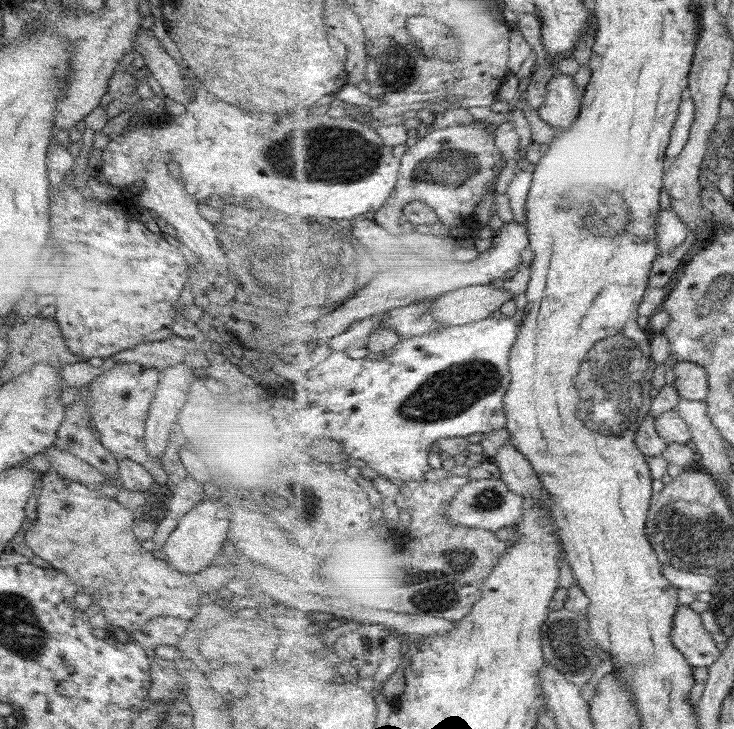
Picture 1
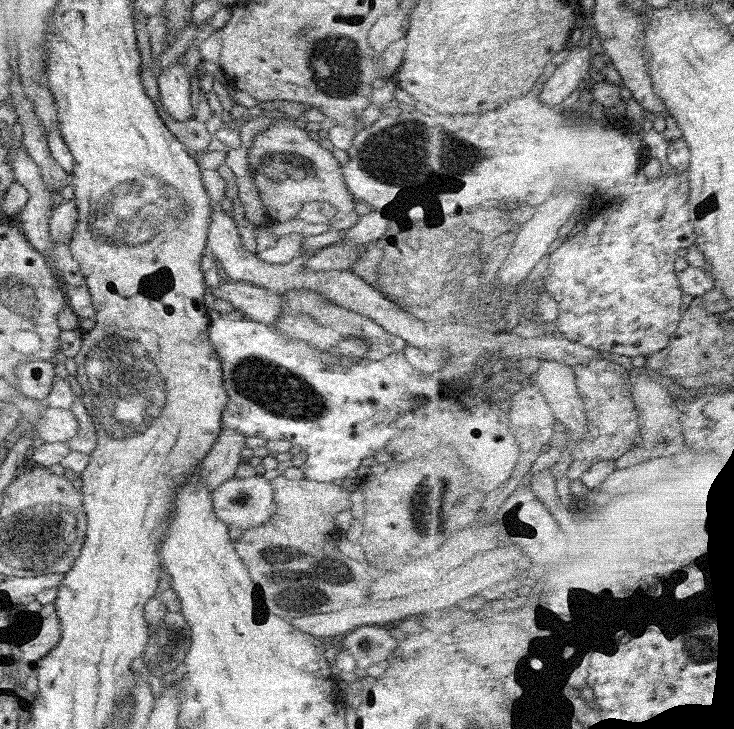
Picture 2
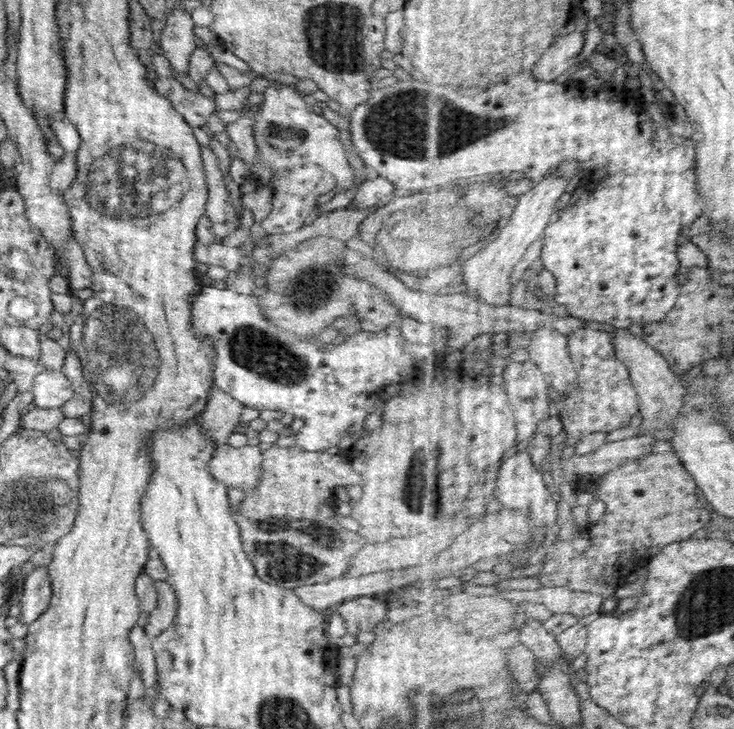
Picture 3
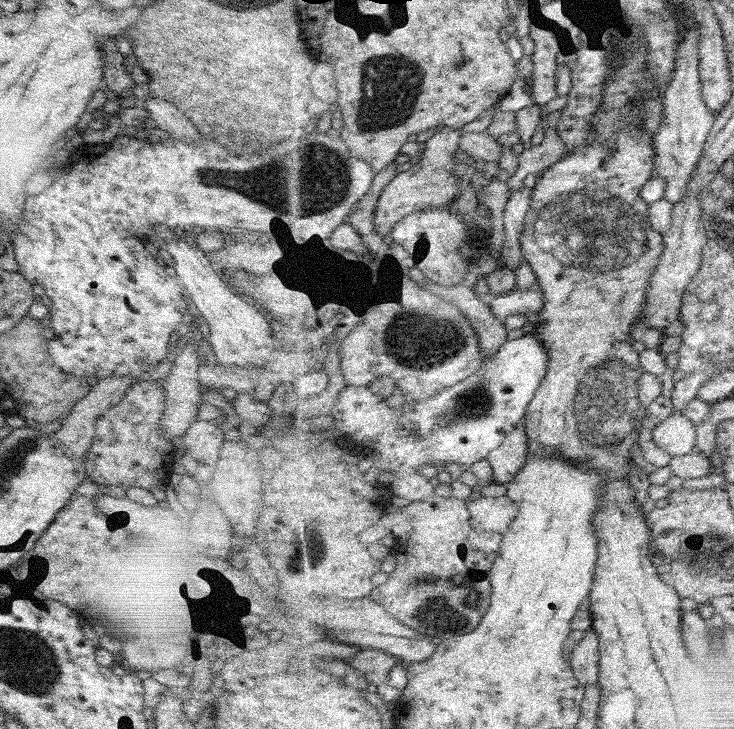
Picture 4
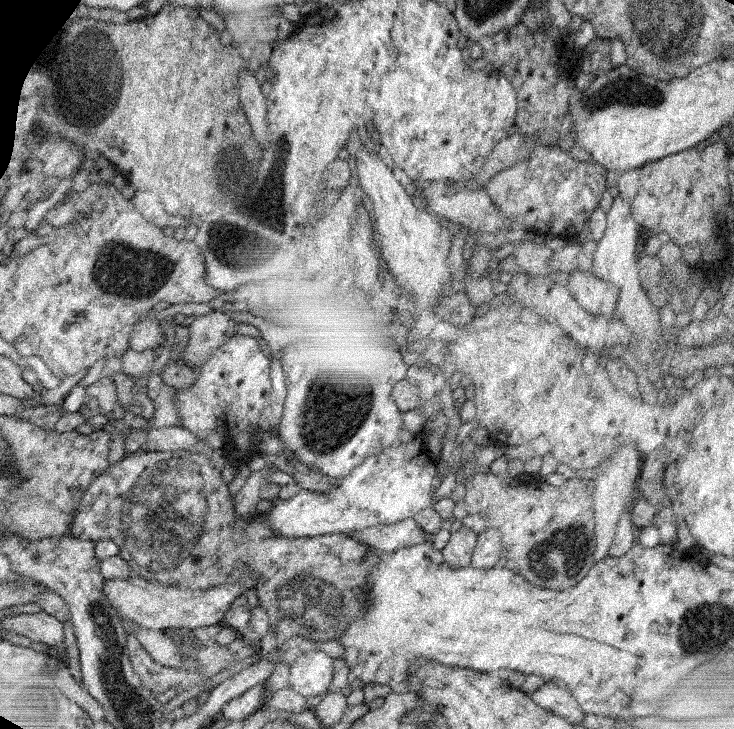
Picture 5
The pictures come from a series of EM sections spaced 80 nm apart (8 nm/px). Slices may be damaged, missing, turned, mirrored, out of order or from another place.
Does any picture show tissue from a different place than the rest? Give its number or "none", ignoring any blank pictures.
none

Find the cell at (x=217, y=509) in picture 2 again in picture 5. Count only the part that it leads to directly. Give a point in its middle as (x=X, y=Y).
(x=457, y=555)

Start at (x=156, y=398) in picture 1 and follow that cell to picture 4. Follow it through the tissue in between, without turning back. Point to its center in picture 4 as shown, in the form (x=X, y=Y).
(x=182, y=391)

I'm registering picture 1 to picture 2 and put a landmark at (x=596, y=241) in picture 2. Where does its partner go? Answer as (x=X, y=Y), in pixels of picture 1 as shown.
(x=137, y=241)

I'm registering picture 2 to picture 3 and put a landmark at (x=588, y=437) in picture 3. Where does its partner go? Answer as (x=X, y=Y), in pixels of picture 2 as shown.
(x=594, y=464)

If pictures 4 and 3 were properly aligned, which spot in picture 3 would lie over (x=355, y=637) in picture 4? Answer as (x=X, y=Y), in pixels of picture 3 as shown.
(x=377, y=584)

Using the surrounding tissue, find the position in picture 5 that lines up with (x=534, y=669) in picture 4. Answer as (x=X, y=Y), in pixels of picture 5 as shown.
(x=583, y=654)

